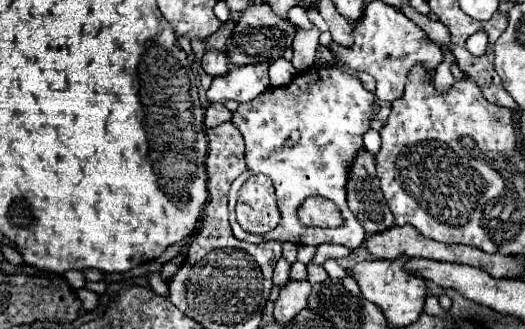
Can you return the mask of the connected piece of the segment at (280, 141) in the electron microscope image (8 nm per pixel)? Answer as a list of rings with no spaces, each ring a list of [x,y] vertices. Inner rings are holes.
[[[312,67],[306,73],[294,77],[286,87],[268,87],[260,97],[242,103],[232,113],[232,123],[240,129],[246,141],[248,169],[242,173],[230,189],[230,227],[242,241],[292,241],[292,243],[338,243],[348,249],[358,249],[366,237],[364,227],[346,205],[346,179],[348,167],[356,153],[362,149],[362,135],[370,129],[370,105],[374,93],[362,87],[362,83],[338,67]],[[252,175],[268,175],[274,181],[280,213],[284,215],[278,227],[266,235],[246,233],[234,217],[234,205],[242,183]],[[310,195],[328,197],[342,211],[344,223],[340,227],[319,228],[302,225],[297,218],[296,207]]]

